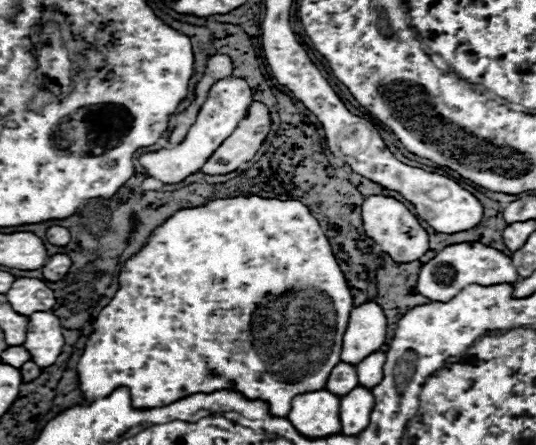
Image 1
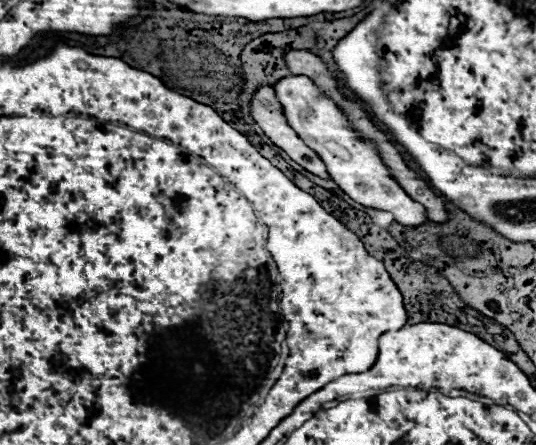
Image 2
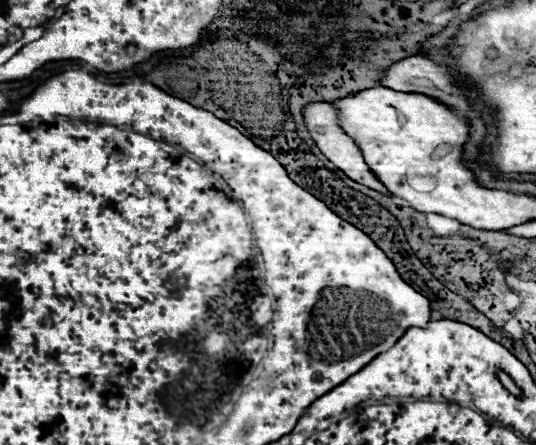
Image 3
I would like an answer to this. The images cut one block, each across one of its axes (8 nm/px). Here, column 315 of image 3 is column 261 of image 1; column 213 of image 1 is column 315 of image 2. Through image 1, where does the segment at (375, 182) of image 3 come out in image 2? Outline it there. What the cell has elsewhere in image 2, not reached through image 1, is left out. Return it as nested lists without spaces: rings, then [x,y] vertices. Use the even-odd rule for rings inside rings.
[[[260,86],[254,90],[250,100],[250,116],[262,128],[262,132],[302,168],[306,168],[308,172],[320,178],[328,178],[328,172],[322,160],[312,152],[312,148],[308,148],[296,136],[296,132],[286,124],[284,114],[280,110],[282,108],[276,102],[276,96],[270,86]]]

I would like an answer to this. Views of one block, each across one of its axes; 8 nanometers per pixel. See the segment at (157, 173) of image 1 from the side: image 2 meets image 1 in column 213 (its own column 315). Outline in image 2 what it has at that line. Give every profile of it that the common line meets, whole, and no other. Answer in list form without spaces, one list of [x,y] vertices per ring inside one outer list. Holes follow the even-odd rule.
[[[286,76],[284,80],[278,80],[272,88],[276,92],[276,98],[280,100],[288,126],[294,132],[298,132],[304,144],[308,144],[308,148],[312,148],[320,156],[320,160],[324,160],[330,178],[354,202],[368,208],[392,212],[394,220],[402,226],[420,226],[428,222],[424,208],[418,202],[414,202],[388,174],[388,168],[376,154],[376,148],[372,148],[372,144],[358,140],[356,132],[348,128],[348,118],[336,108],[332,100],[326,98],[326,94],[310,78]]]

